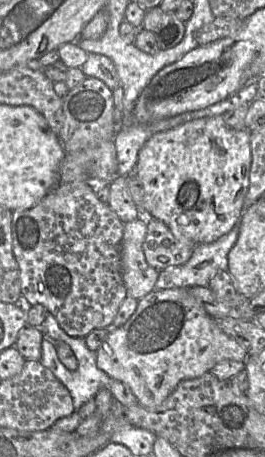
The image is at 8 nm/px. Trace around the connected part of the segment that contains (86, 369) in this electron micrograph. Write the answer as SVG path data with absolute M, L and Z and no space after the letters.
M48 337L42 341L42 355L39 362L50 369L56 378L68 389L73 399L75 411L82 405L95 398L96 394L103 388L109 389L111 377L100 370L96 364L96 352L86 346L84 338L74 337L81 345L71 347L77 361L76 371L68 370L60 361L56 344Z

